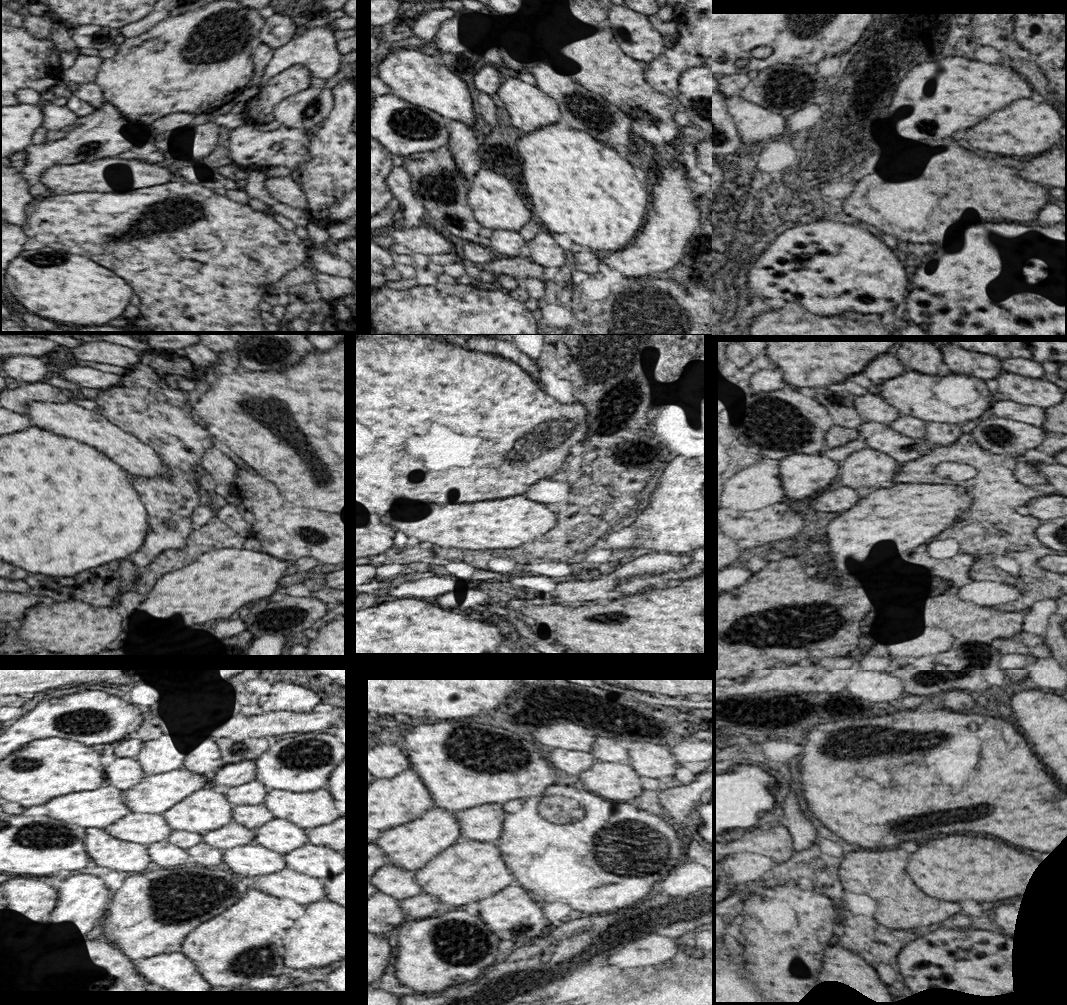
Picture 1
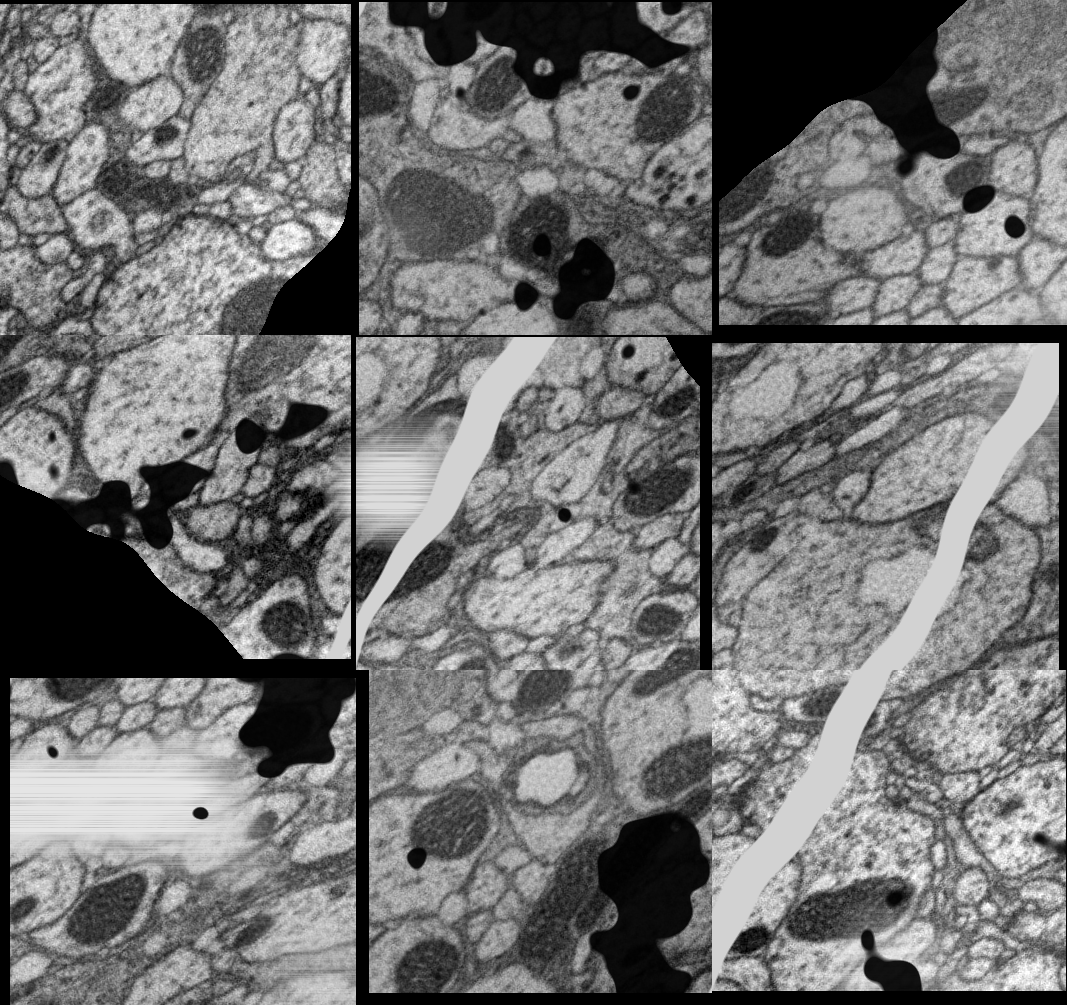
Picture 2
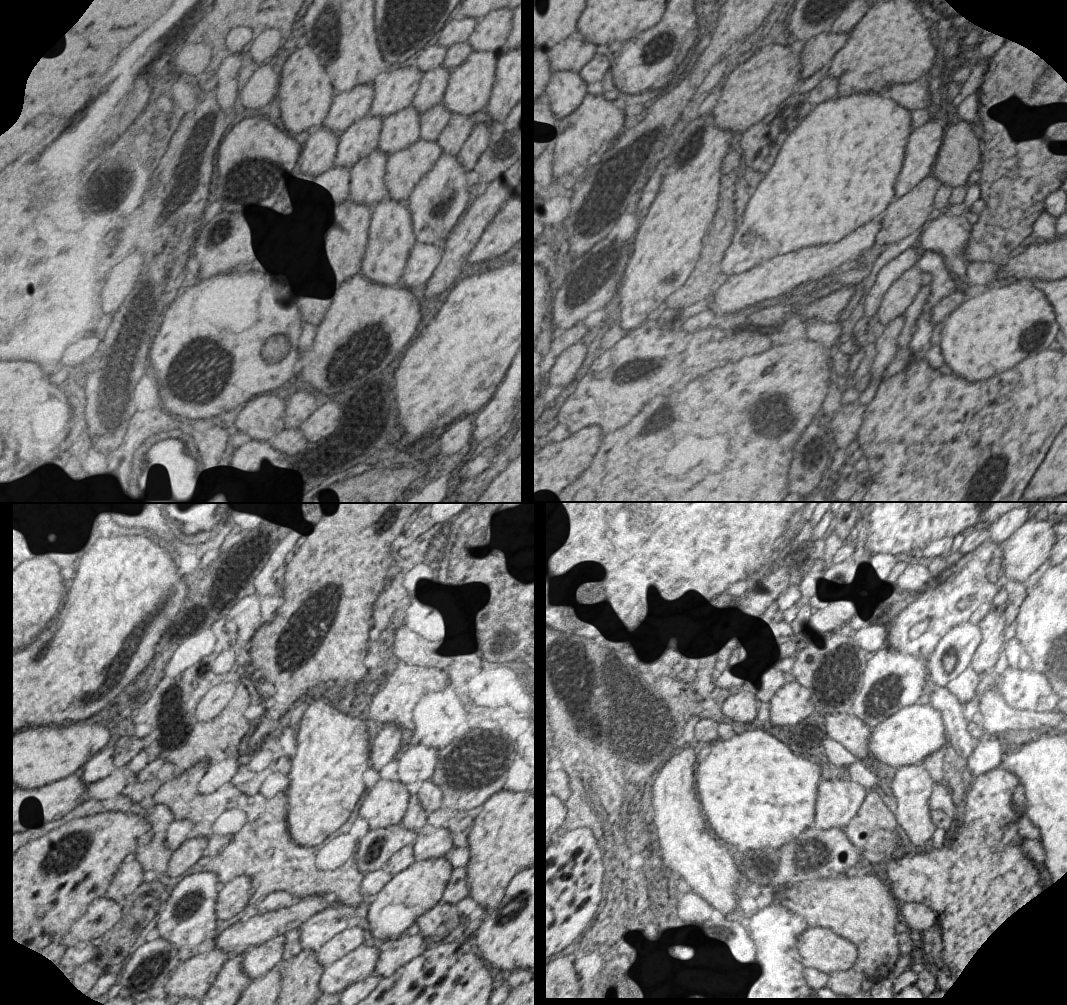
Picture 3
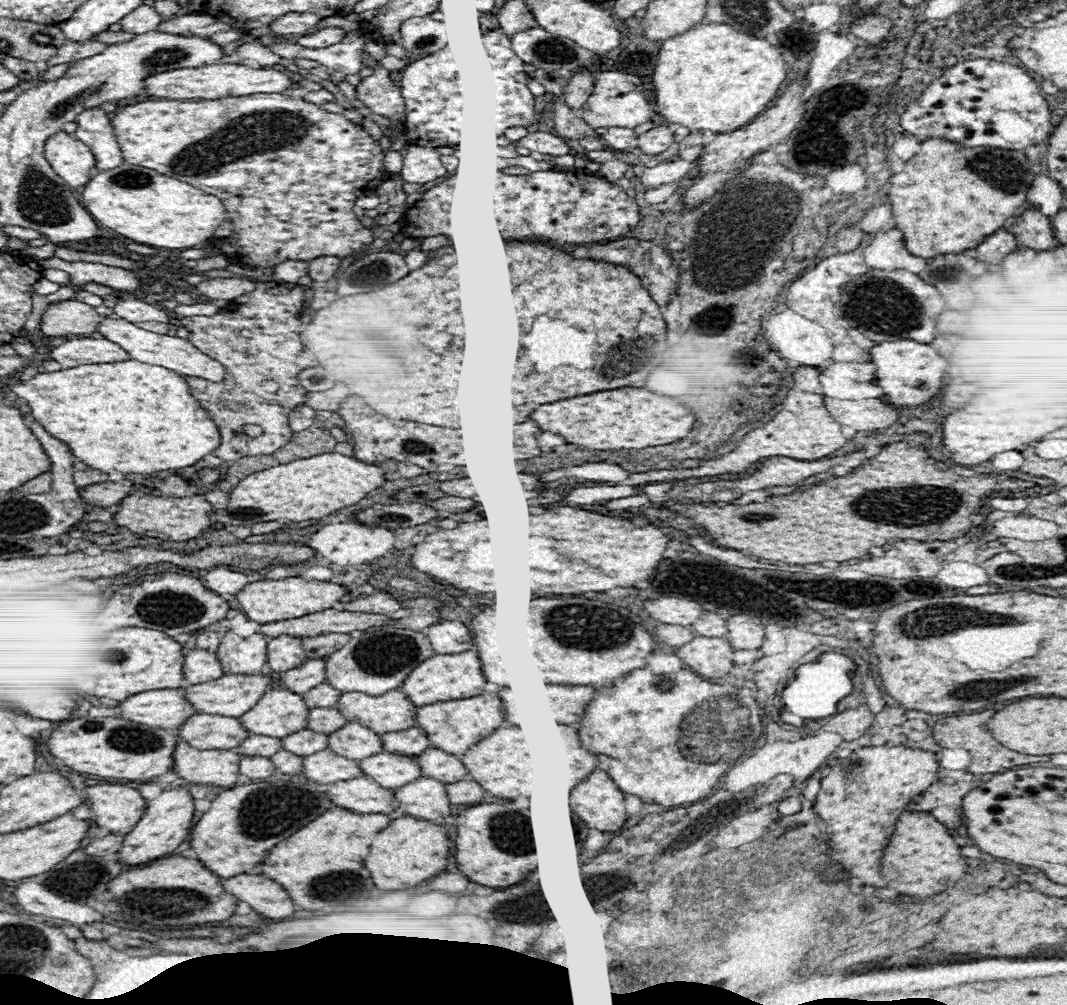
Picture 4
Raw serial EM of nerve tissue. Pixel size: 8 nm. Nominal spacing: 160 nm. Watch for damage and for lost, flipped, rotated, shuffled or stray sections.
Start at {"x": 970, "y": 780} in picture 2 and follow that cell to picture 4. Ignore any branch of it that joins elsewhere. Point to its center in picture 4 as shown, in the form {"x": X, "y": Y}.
{"x": 422, "y": 165}

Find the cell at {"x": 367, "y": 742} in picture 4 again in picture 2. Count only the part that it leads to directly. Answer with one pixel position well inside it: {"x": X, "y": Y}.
{"x": 181, "y": 687}

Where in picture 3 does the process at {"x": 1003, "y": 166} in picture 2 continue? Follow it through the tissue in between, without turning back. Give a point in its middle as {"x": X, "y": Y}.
{"x": 227, "y": 240}

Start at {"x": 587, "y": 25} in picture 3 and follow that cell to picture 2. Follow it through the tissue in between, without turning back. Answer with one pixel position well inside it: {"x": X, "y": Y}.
{"x": 35, "y": 892}

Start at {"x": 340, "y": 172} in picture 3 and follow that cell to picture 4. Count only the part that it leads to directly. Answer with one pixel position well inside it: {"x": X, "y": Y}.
{"x": 443, "y": 767}

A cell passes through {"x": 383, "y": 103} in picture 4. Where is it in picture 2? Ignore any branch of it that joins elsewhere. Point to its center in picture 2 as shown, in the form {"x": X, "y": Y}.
{"x": 972, "y": 887}

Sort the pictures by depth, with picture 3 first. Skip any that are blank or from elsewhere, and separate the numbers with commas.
3, 1, 4, 2

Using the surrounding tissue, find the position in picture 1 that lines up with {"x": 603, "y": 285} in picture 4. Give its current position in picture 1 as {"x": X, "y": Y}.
{"x": 489, "y": 395}

